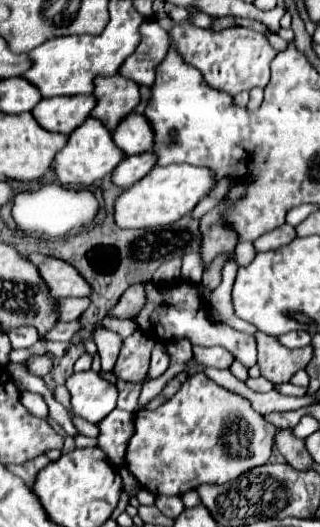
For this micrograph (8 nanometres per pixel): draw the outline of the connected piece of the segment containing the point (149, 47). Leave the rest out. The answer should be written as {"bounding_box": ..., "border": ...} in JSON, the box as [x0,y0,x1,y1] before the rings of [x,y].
{"bounding_box":[119,20,169,86],"border":[[[147,20],[139,28],[141,42],[135,52],[123,62],[119,74],[137,84],[151,86],[155,82],[155,68],[169,48],[169,34],[155,22]]]}

